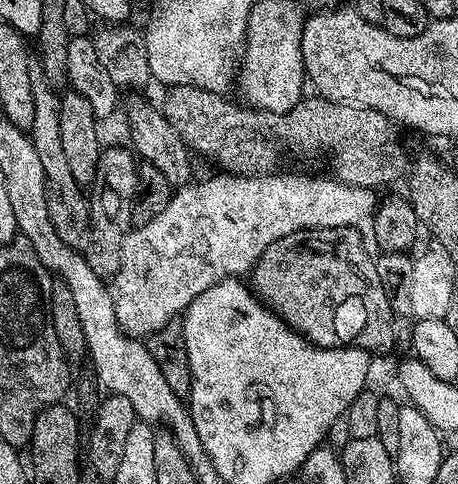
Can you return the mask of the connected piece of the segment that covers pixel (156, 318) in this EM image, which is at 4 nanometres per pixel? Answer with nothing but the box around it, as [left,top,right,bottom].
[110,171,377,338]

